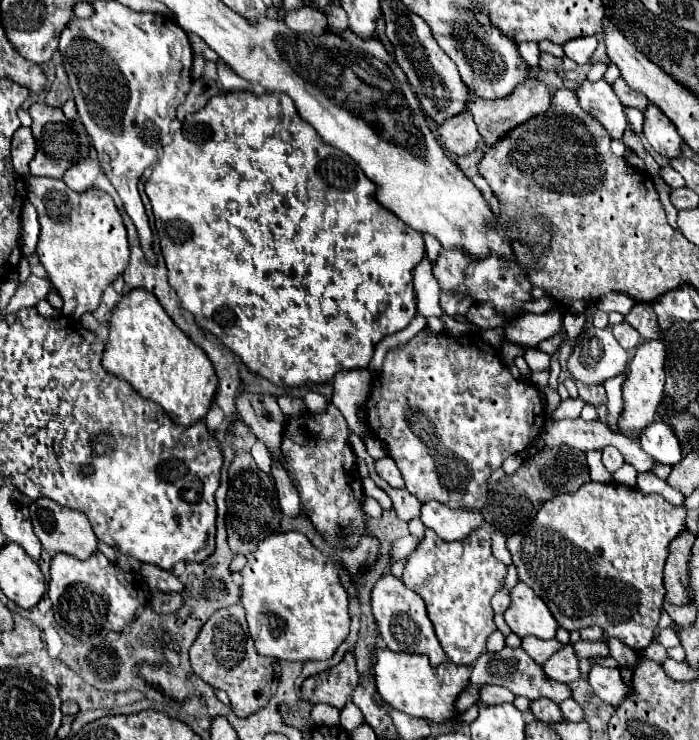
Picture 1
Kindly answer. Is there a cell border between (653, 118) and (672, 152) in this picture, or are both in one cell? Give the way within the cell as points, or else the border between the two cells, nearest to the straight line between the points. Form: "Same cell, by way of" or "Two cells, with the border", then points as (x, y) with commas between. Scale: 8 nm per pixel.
Same cell, by way of (665, 145)

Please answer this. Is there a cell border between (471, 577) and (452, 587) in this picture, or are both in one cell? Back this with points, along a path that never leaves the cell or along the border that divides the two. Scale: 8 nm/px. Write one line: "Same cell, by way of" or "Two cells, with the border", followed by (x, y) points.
Same cell, by way of (461, 578)

